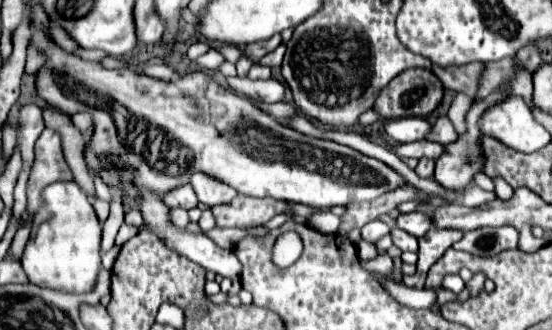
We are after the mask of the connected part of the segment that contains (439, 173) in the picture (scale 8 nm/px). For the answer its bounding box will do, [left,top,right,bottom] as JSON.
[435,92,505,192]

